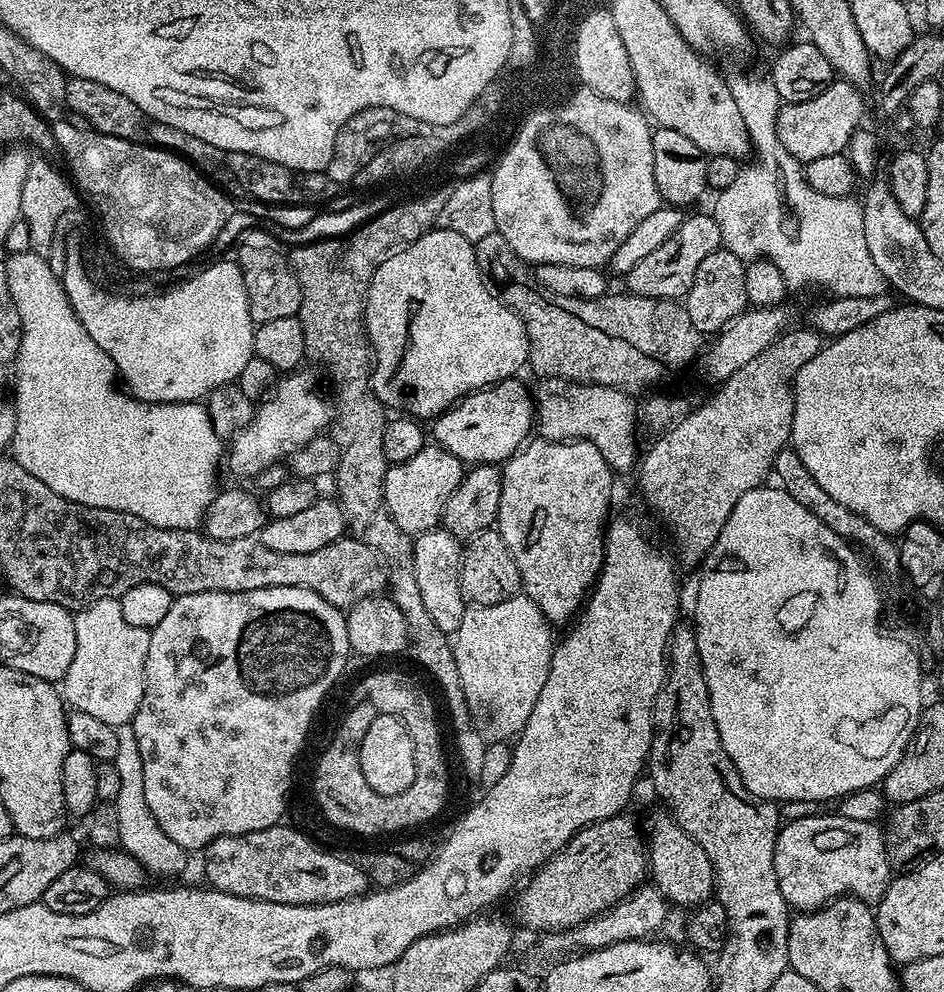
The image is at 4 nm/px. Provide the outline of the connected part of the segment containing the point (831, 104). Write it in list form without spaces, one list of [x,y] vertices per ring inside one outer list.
[[[840,78],[833,81],[829,88],[822,90],[822,94],[818,94],[806,102],[781,103],[778,114],[778,136],[782,138],[782,146],[786,146],[786,150],[790,150],[794,159],[807,162],[814,158],[826,158],[830,154],[838,154],[847,149],[851,136],[861,125],[860,120],[864,112],[864,100],[855,88],[857,87],[851,81]]]

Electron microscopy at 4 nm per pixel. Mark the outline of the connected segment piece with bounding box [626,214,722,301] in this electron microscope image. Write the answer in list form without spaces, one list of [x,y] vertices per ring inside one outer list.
[[[685,215],[678,230],[674,230],[670,238],[666,238],[656,250],[646,254],[646,258],[642,258],[642,262],[638,262],[638,266],[634,266],[634,270],[628,272],[627,291],[633,296],[679,301],[687,297],[690,286],[694,282],[694,274],[698,274],[700,263],[721,247],[720,223],[716,221],[715,215]]]

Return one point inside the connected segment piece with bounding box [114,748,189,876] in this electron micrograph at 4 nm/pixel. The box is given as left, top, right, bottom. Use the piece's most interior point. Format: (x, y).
(138, 831)

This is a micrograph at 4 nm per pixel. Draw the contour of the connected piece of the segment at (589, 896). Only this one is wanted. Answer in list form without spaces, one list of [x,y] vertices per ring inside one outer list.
[[[628,814],[597,820],[583,828],[561,852],[531,873],[529,884],[516,900],[515,923],[535,934],[564,932],[613,908],[645,883],[649,856],[642,832],[641,836]]]

